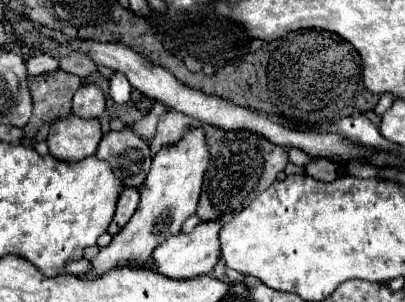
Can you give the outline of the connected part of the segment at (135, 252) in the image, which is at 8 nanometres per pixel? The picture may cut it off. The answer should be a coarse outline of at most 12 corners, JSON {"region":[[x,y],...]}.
{"region":[[188,128],[152,158],[130,222],[100,248],[96,278],[140,266],[196,214],[210,152]]}

